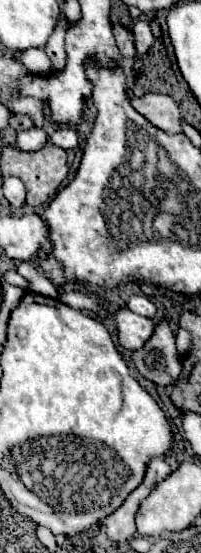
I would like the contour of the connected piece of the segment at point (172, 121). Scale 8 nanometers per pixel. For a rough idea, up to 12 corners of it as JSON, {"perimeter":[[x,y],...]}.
{"perimeter":[[167,94],[131,98],[153,126],[179,134],[181,110]]}

